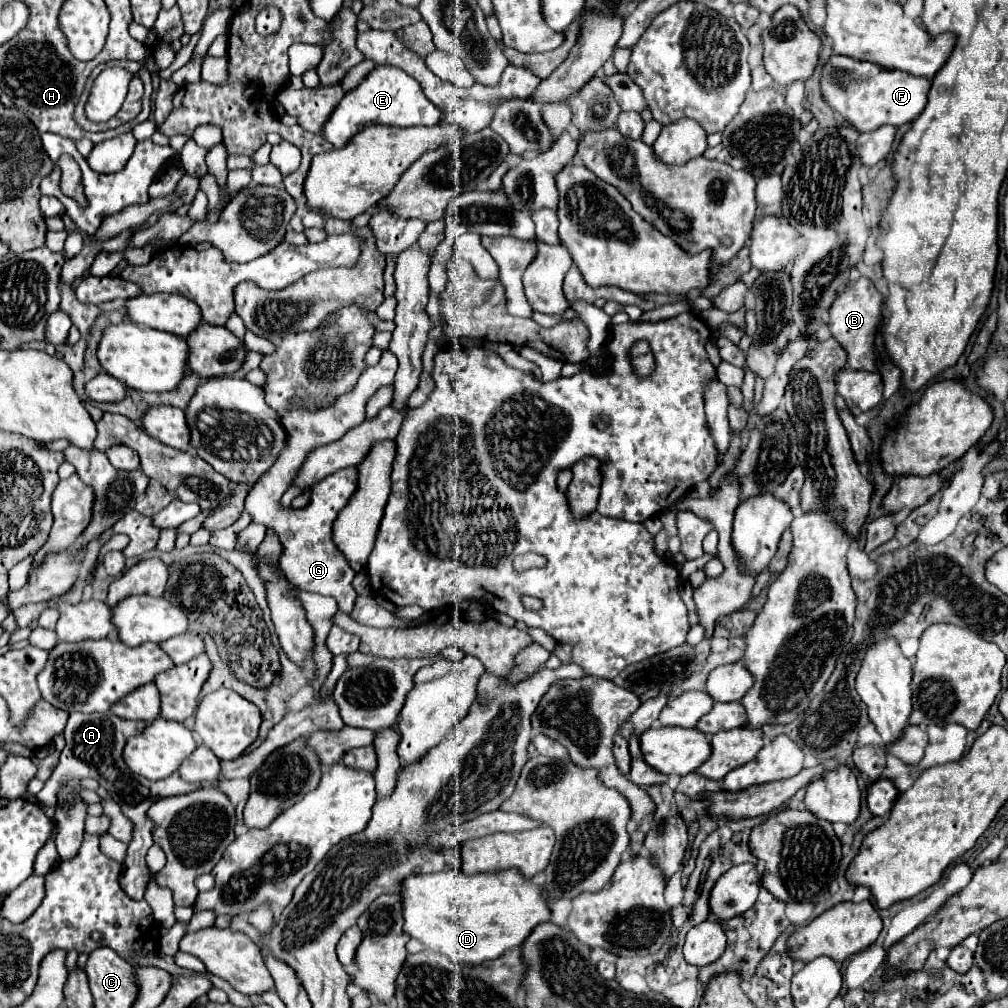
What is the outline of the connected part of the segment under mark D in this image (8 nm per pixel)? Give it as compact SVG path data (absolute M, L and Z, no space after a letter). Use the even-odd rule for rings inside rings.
M515 869L499 873L475 873L465 875L461 871L441 871L429 875L415 875L401 885L405 933L419 939L427 949L445 953L453 961L477 965L487 959L497 959L505 949L517 947L527 939L527 933L535 925L549 921L549 907L541 887L535 887L529 879L523 879Z

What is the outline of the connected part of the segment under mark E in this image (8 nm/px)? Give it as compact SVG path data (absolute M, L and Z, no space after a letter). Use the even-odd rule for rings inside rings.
M377 65L361 81L361 85L345 93L345 97L337 103L329 119L323 123L321 135L333 147L343 147L355 133L359 133L367 125L381 123L381 125L413 127L413 125L437 125L439 121L441 121L441 111L425 97L417 79L413 79L399 67Z

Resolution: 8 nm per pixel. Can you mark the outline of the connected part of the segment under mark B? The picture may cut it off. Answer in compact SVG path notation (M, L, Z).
M861 277L857 281L849 281L845 289L839 293L839 297L831 303L829 309L829 329L831 335L841 343L841 347L847 351L849 361L847 365L851 369L863 369L863 371L879 371L879 365L875 365L875 359L879 359L877 353L877 325L883 317L883 295L875 289L873 281L867 277Z

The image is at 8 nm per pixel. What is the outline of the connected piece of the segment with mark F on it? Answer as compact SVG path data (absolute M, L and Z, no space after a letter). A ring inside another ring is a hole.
M833 55L821 69L821 95L827 105L843 115L859 133L875 131L883 125L905 125L915 121L927 105L929 81L895 69L883 69L871 61L859 61L847 55Z

